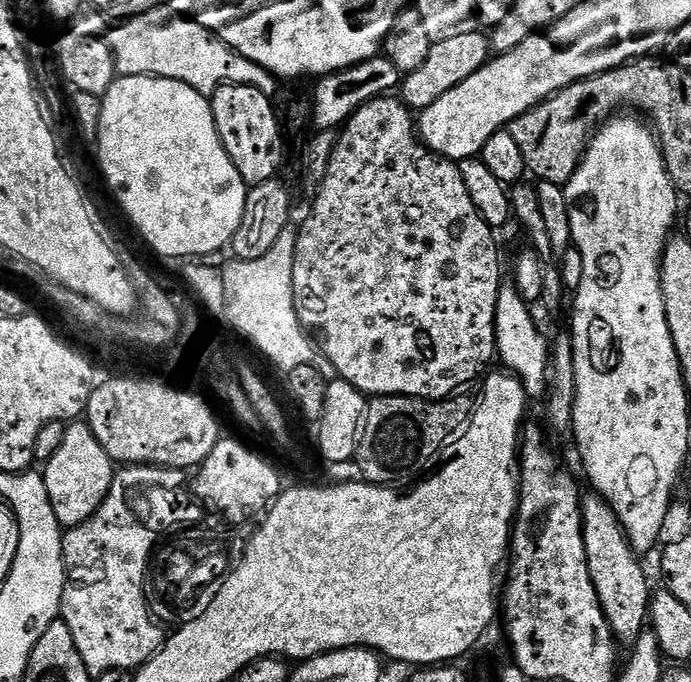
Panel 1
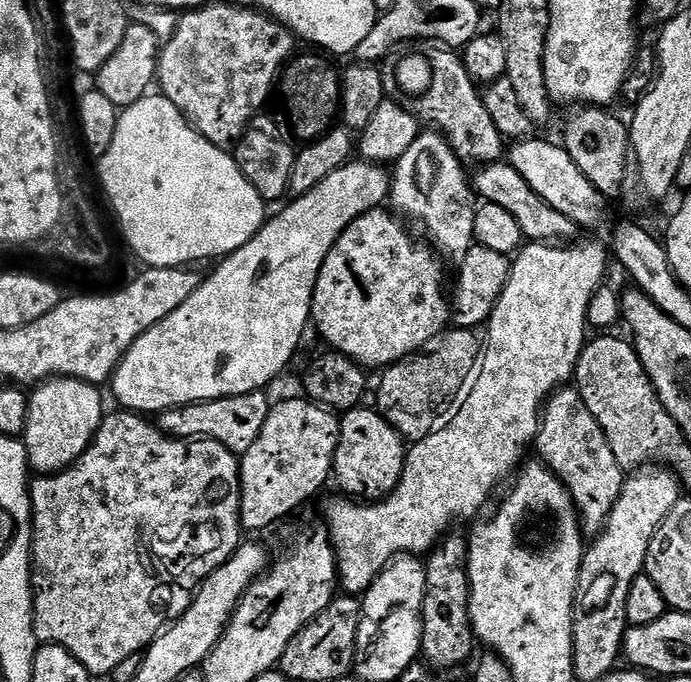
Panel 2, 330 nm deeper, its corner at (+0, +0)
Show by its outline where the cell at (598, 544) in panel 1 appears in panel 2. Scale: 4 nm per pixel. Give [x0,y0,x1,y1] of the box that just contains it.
[534,386,626,537]

